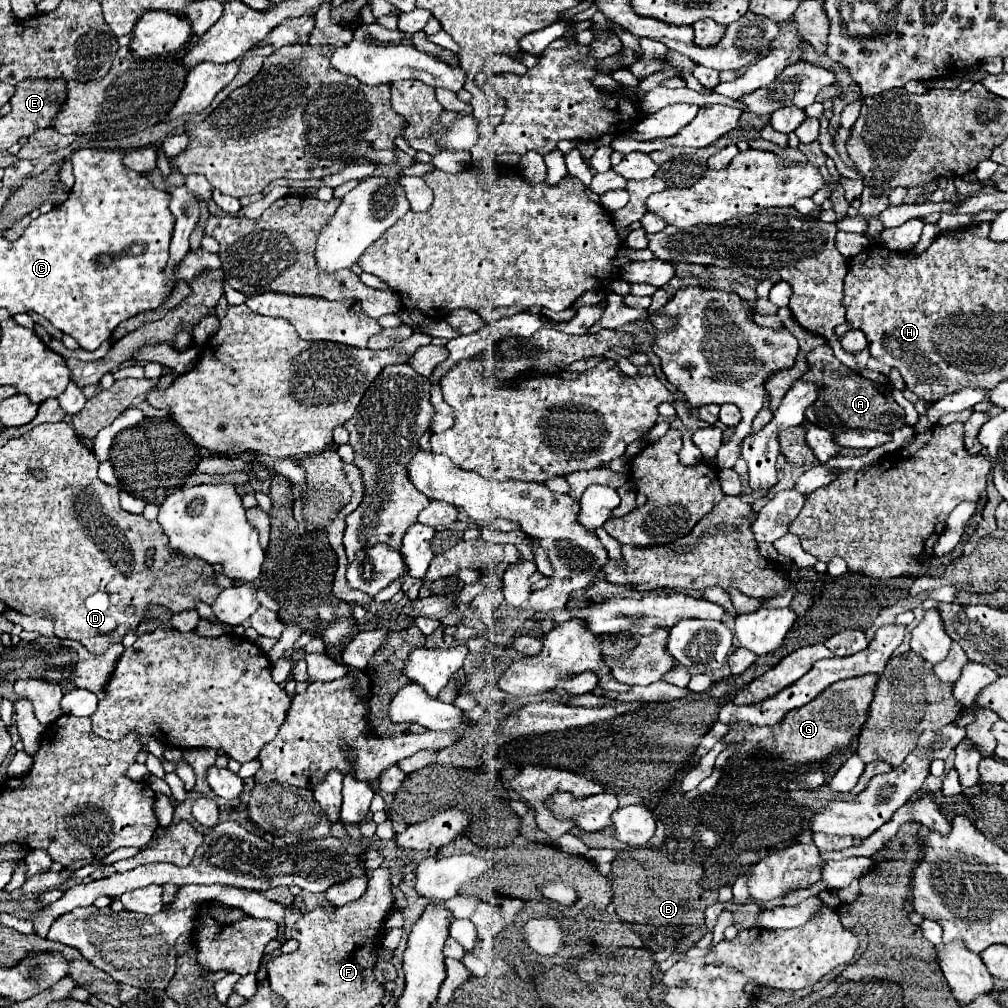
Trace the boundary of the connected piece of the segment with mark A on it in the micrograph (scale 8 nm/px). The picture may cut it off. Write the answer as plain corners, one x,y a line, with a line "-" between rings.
816,346
812,352
806,354
806,362
808,362
808,370
800,376
800,380
818,384
818,398
814,404
806,408
806,418
812,424
830,430
832,434
838,434
850,428
870,428
878,432
894,432
906,424
904,410
896,404
892,394
884,386
844,366
832,354
830,346

